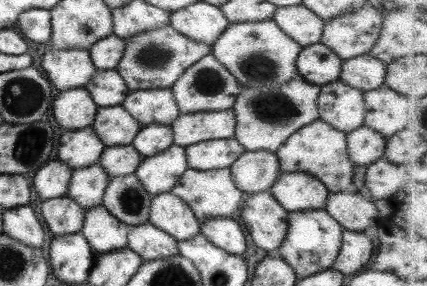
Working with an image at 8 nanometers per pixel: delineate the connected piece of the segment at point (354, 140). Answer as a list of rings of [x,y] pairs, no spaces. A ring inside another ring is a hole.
[[[360,126],[345,134],[346,148],[350,162],[368,166],[382,158],[385,137],[370,128]]]

